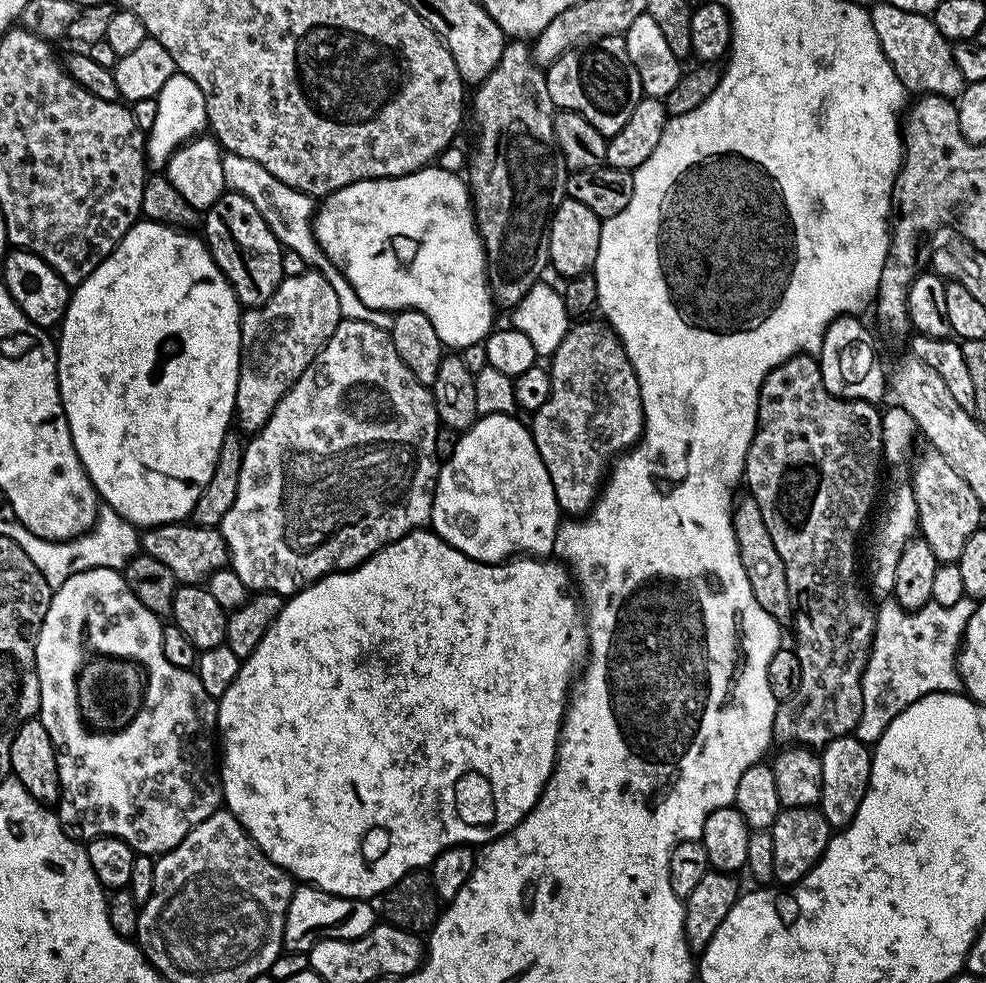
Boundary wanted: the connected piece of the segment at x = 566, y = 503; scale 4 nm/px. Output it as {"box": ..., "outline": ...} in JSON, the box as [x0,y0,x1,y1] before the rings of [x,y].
{"box":[530,318,644,518],"outline":[[[588,318],[569,327],[558,350],[550,357],[550,398],[546,398],[544,405],[530,416],[534,446],[538,446],[538,454],[546,466],[546,474],[550,474],[550,482],[554,482],[554,498],[558,498],[561,513],[572,518],[589,512],[603,489],[610,465],[638,444],[644,434],[644,400],[640,397],[636,367],[612,328],[599,319],[592,319],[596,318]]]}

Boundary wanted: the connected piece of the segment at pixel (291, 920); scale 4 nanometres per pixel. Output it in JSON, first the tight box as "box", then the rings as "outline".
{"box":[284,886,378,954],"outline":[[[296,886],[292,889],[290,906],[286,910],[284,923],[284,948],[289,952],[307,954],[323,940],[353,940],[362,938],[378,923],[378,912],[367,899],[355,896],[335,896],[320,888]]]}

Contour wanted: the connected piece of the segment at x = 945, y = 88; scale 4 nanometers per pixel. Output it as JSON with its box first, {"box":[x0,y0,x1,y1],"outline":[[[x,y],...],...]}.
{"box":[870,2,966,97],"outline":[[[891,2],[871,5],[870,15],[874,34],[878,34],[878,42],[890,66],[894,66],[894,74],[898,74],[902,86],[909,93],[959,97],[966,87],[964,75],[954,62],[952,44],[945,40],[931,18],[922,12],[907,12],[896,8]]]}

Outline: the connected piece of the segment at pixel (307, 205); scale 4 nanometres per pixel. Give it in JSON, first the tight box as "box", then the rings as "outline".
{"box":[222,152,394,330],"outline":[[[233,152],[225,155],[222,162],[222,174],[225,185],[231,191],[250,198],[250,202],[254,202],[254,206],[258,206],[258,214],[262,214],[262,218],[268,223],[270,230],[280,239],[281,245],[294,250],[298,254],[298,258],[302,258],[311,271],[322,274],[322,278],[326,278],[326,282],[330,282],[334,294],[338,294],[338,306],[343,319],[370,322],[385,330],[390,330],[394,326],[393,313],[376,312],[373,308],[365,306],[362,298],[358,298],[358,294],[354,294],[354,286],[350,286],[348,279],[338,270],[338,266],[334,266],[334,262],[330,262],[330,258],[326,258],[326,254],[320,243],[316,241],[316,234],[312,230],[313,197],[286,186],[286,182],[278,182],[278,178],[274,178],[274,174],[270,174],[270,170],[266,170],[258,162],[250,162],[250,158],[242,158]]]}

